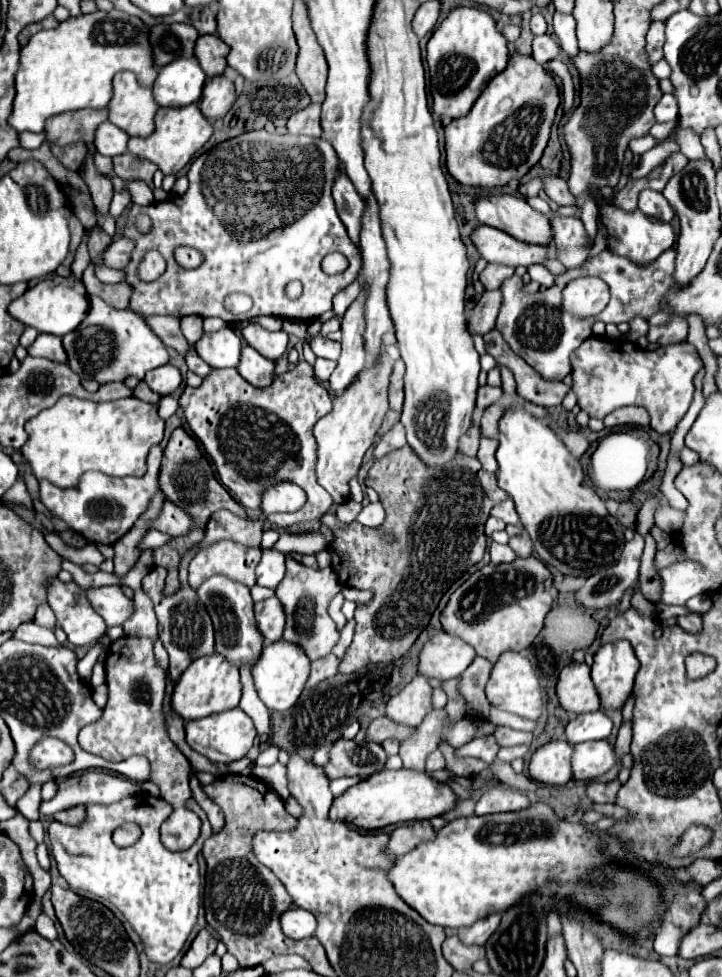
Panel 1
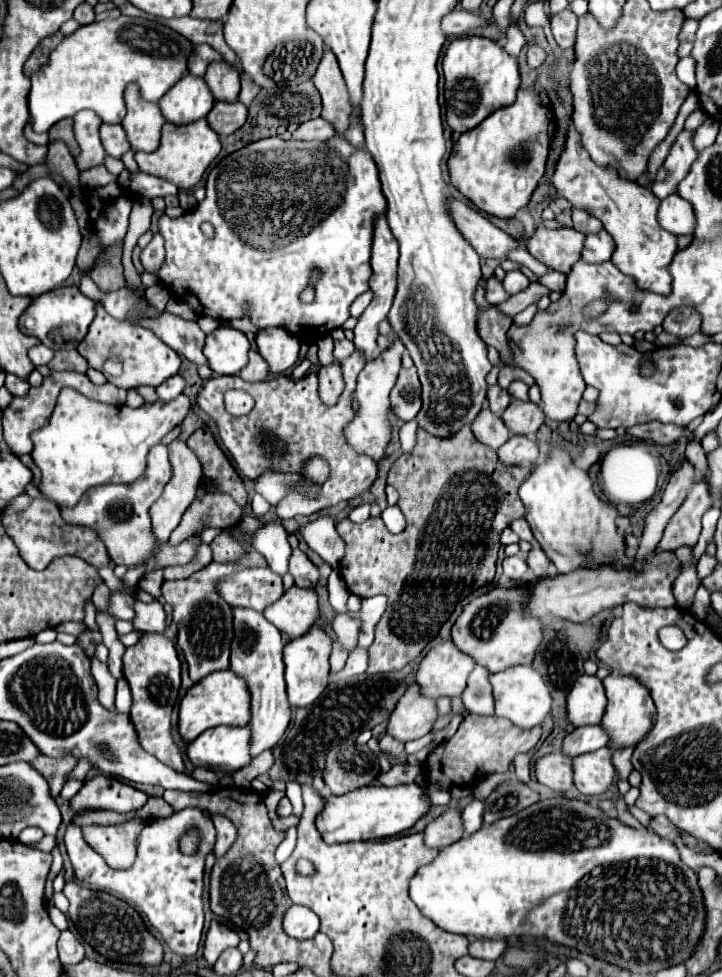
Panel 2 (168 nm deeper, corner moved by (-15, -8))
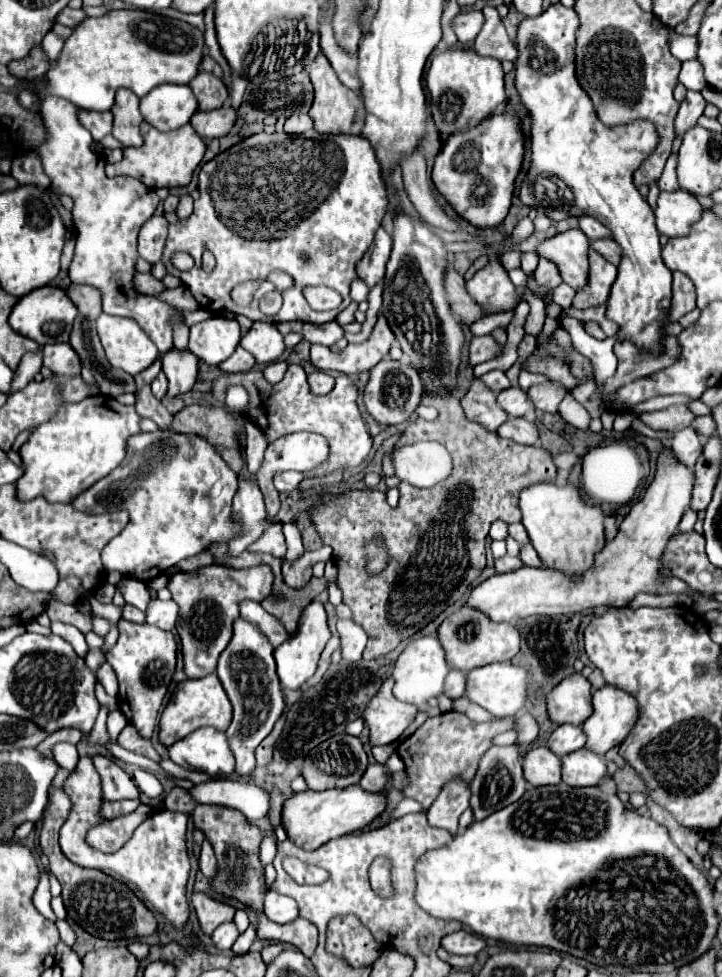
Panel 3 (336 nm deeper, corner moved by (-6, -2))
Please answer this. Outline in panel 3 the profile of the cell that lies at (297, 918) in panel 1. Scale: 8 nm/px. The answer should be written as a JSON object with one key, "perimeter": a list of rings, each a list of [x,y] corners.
{"perimeter":[[[268,892],[264,900],[264,912],[276,924],[290,924],[298,918],[298,904],[290,896]]]}

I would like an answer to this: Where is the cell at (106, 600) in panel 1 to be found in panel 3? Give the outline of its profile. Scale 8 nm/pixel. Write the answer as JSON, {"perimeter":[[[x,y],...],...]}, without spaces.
{"perimeter":[[[152,598],[146,610],[146,624],[158,626],[162,630],[172,630],[178,618],[178,606],[174,604],[174,600],[162,602],[158,598]]]}

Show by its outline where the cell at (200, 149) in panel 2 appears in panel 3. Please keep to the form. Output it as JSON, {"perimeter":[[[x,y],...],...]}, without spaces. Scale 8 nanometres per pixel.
{"perimeter":[[[144,122],[140,126],[144,144],[140,148],[124,148],[124,160],[120,164],[107,163],[105,174],[109,178],[119,175],[134,176],[142,180],[148,188],[176,188],[186,186],[192,178],[194,168],[200,164],[206,152],[206,140],[190,126],[182,126],[172,132],[158,132],[154,126]]]}

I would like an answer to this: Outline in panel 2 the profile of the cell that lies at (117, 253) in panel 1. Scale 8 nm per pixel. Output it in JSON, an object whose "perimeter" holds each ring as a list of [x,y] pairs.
{"perimeter":[[[157,232],[153,240],[143,248],[141,264],[145,266],[147,272],[157,272],[163,260],[165,260],[165,242],[163,242],[163,236]]]}

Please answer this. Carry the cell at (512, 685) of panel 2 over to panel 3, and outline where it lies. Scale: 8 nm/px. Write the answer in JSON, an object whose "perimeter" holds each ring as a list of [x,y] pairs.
{"perimeter":[[[494,662],[470,670],[466,678],[468,678],[466,696],[478,706],[486,708],[492,716],[504,718],[504,716],[518,716],[520,712],[524,712],[528,700],[528,672],[524,668],[514,666],[512,662]]]}

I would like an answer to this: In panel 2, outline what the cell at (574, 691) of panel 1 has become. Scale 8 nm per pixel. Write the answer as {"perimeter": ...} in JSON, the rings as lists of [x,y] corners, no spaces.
{"perimeter":[[[579,676],[567,694],[567,718],[573,726],[599,724],[605,706],[605,688],[597,676]]]}

